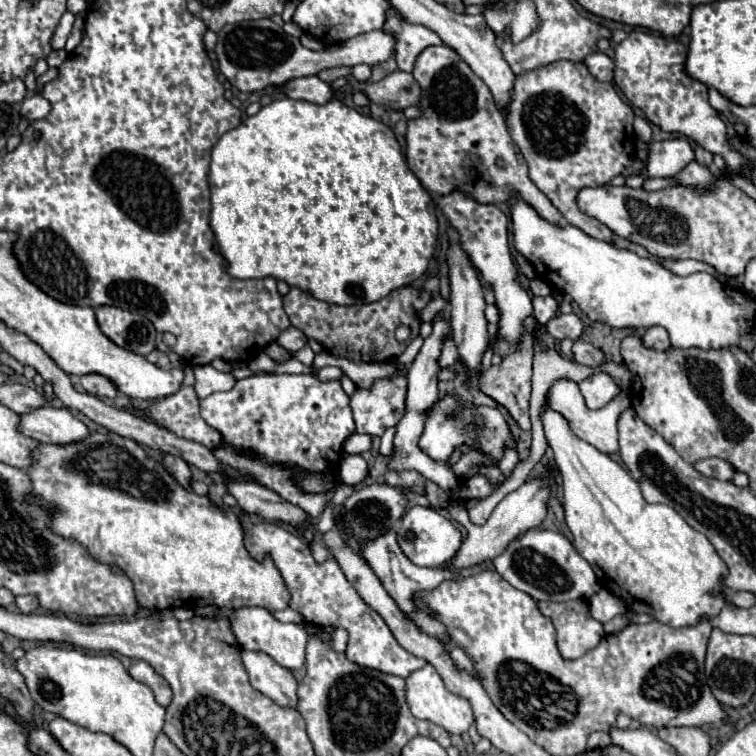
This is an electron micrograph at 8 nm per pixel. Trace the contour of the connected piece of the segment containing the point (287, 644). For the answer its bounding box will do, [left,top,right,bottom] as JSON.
[228,607,308,671]

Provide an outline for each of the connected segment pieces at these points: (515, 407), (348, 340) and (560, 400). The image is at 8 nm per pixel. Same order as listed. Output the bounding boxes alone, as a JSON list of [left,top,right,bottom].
[[478,317,536,431],[284,287,430,363],[546,379,630,453]]

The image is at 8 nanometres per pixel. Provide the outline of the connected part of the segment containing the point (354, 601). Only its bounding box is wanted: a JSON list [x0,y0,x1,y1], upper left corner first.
[246,523,426,677]

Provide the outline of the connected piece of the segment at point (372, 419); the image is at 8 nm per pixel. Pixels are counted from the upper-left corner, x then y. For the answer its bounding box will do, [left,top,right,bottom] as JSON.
[350,375,406,437]

